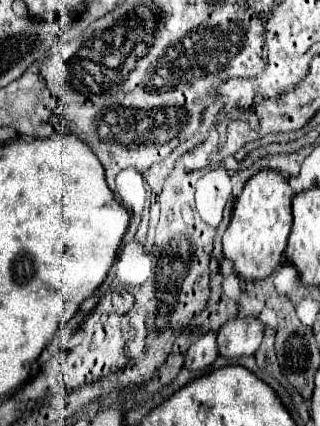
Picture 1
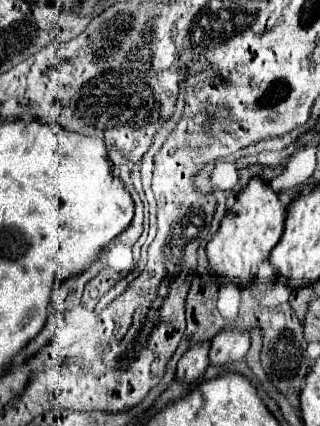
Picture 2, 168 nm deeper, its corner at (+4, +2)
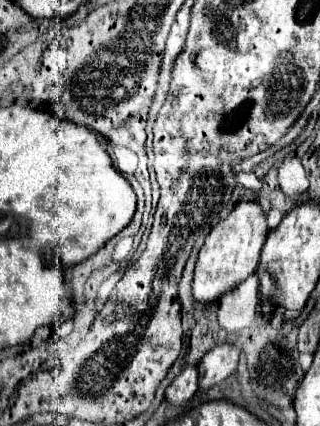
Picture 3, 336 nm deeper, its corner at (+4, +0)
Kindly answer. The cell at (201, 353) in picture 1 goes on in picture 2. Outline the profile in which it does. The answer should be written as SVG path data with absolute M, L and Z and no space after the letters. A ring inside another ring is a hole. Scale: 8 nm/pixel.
M204 341L202 345L192 345L182 359L178 361L178 371L176 371L176 379L184 381L184 383L194 383L208 367L208 353L210 353L210 343Z

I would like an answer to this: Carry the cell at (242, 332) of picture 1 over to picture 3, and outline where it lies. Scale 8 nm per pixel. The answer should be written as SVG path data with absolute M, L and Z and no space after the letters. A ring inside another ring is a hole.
M230 343L214 345L198 365L198 389L206 391L230 377L238 367L238 355L240 351Z

